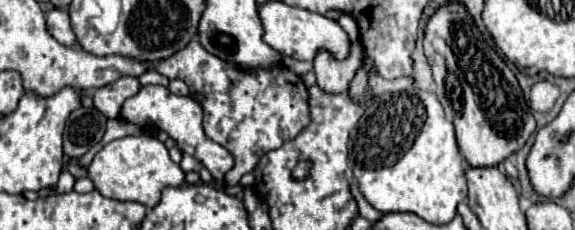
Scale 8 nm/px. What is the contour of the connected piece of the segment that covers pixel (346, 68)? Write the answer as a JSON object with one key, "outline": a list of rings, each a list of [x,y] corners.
{"outline":[[[358,44],[350,46],[350,54],[344,60],[334,58],[328,50],[320,50],[314,58],[314,72],[318,78],[318,86],[322,90],[338,92],[348,90],[354,72],[362,66],[362,48]]]}

